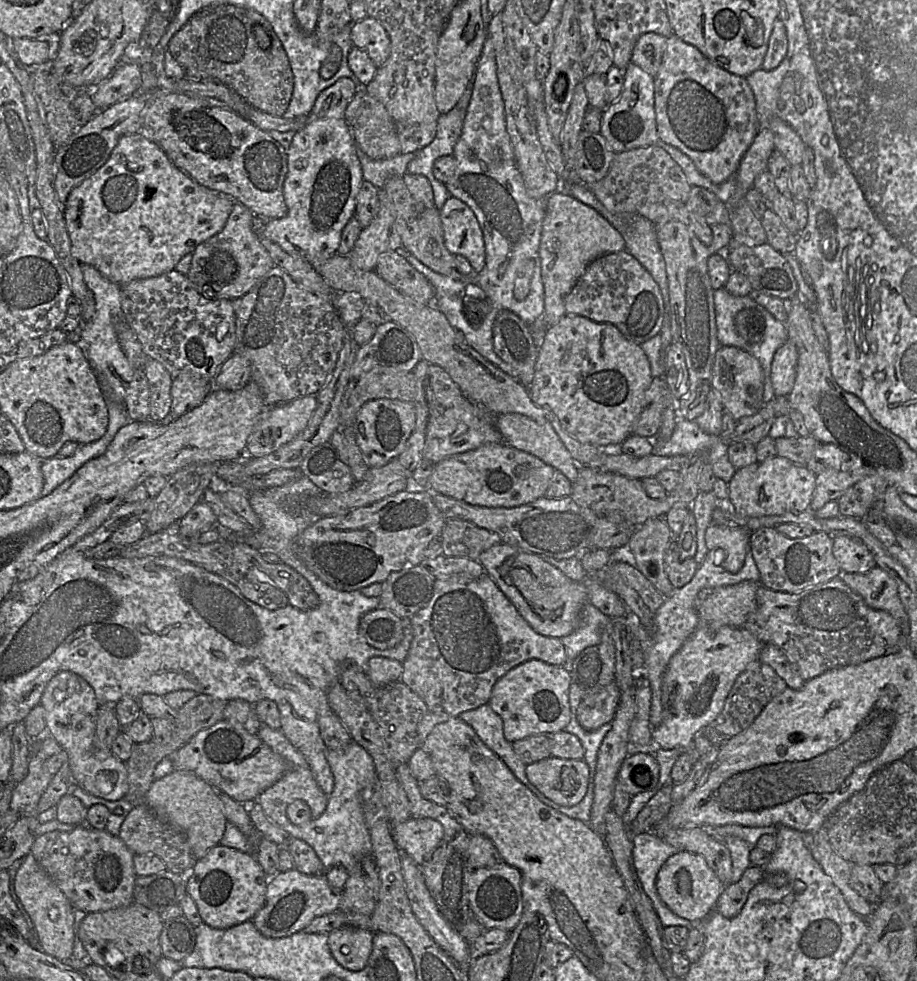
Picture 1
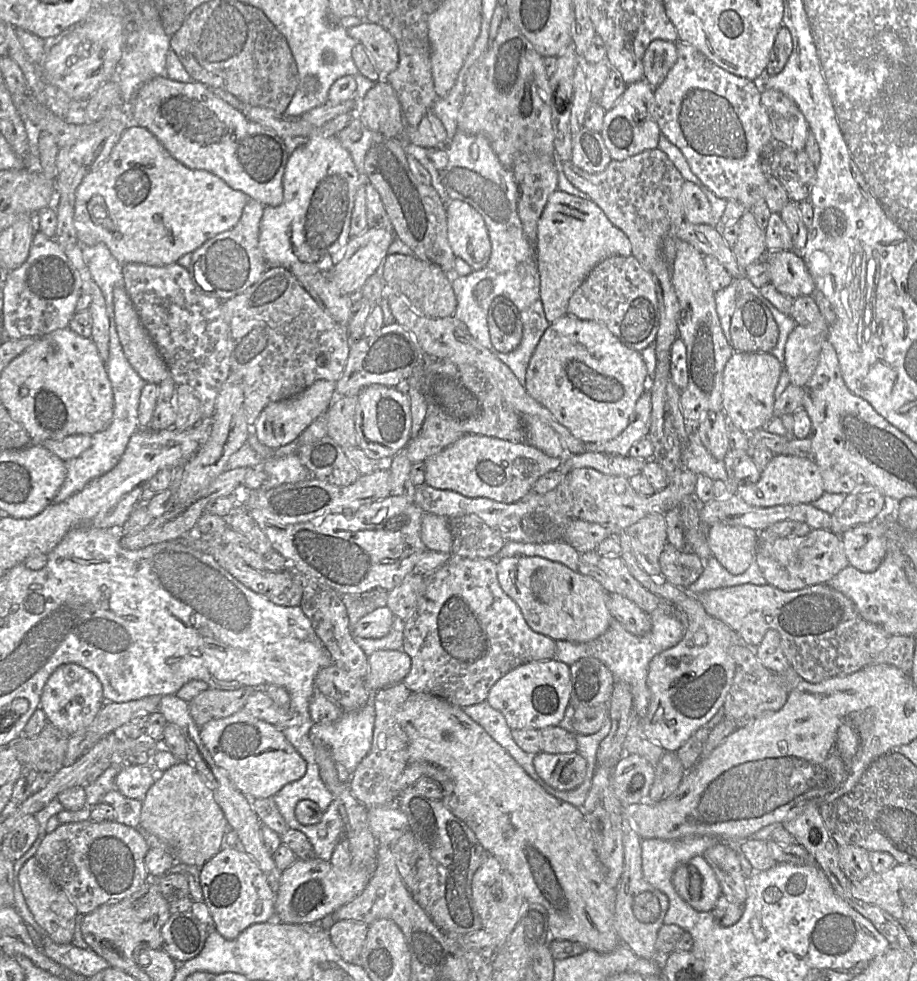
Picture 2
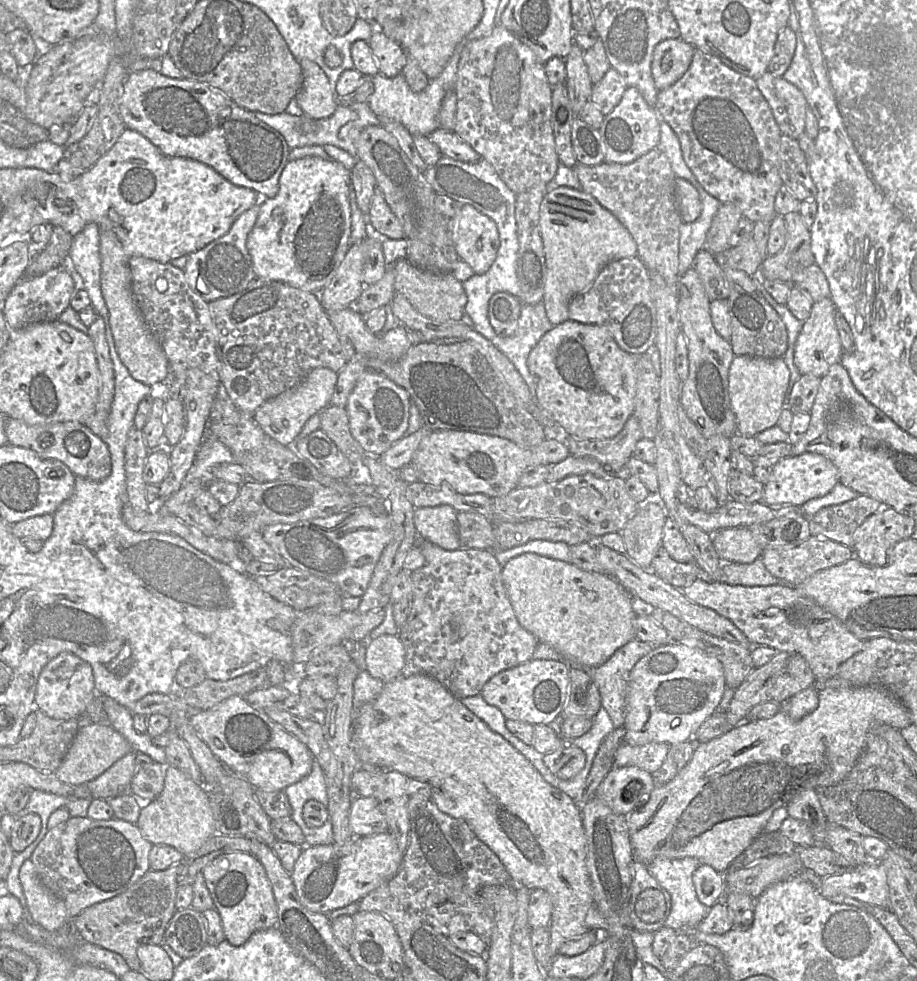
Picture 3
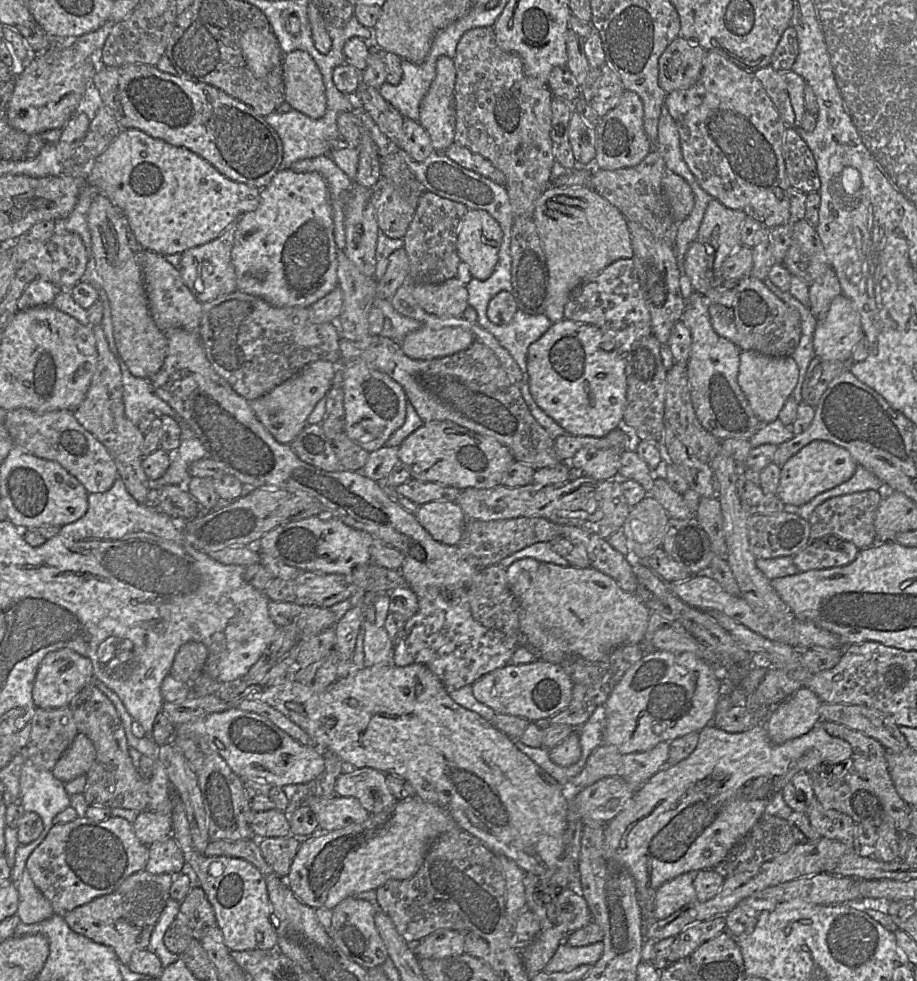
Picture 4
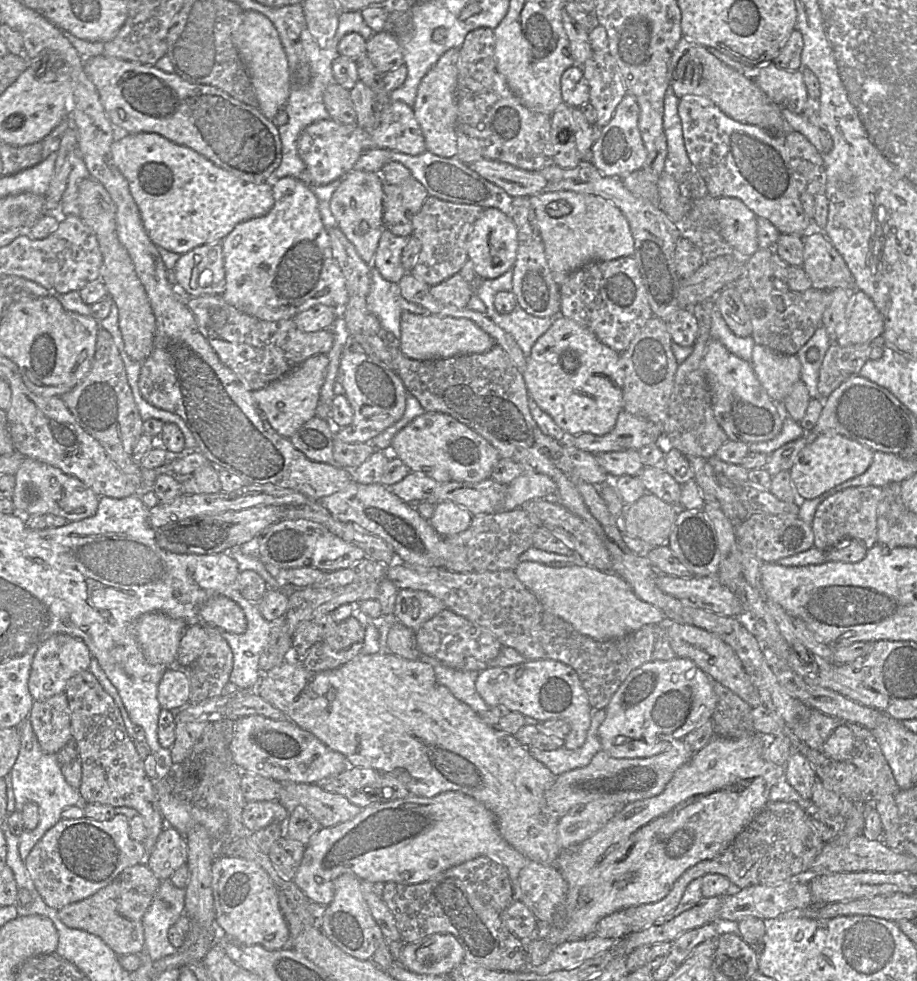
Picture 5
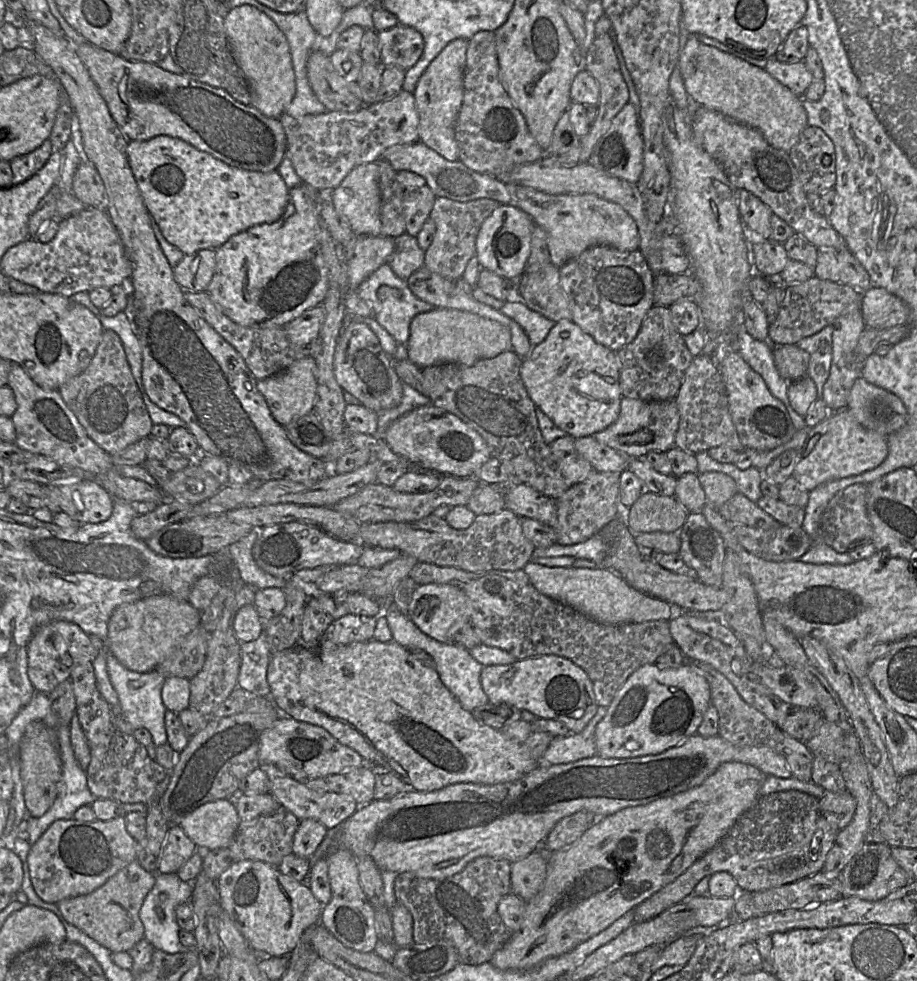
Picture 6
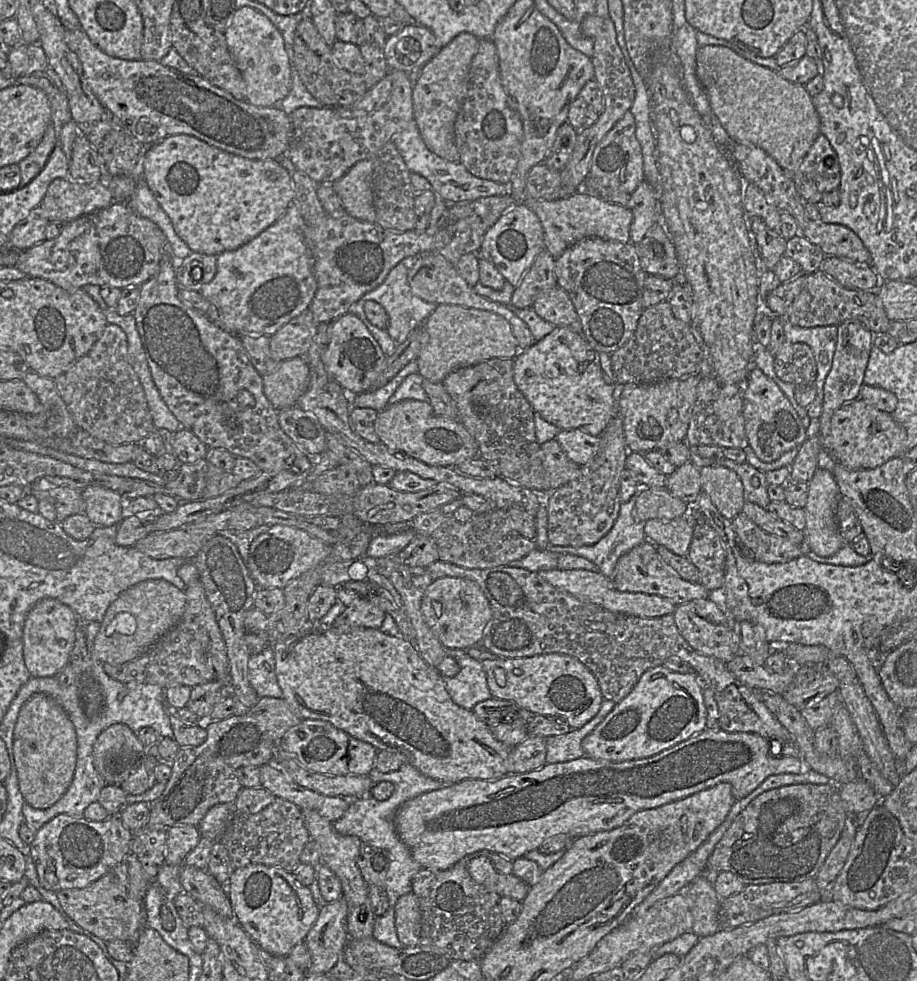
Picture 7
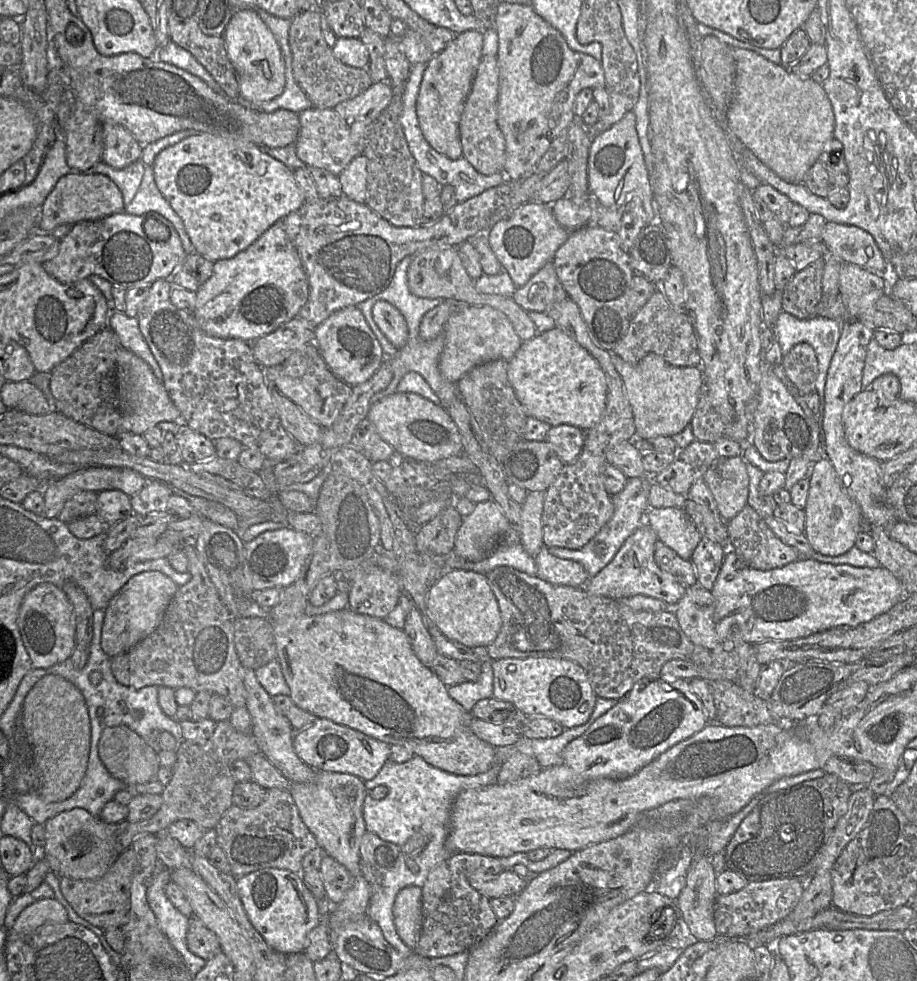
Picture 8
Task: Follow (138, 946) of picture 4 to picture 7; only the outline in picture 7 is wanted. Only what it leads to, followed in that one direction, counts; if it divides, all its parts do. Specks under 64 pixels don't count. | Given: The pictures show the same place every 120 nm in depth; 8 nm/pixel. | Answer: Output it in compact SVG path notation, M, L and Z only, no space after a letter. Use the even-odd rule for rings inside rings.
M129 853L118 865L103 877L82 889L64 889L57 893L64 911L81 928L94 934L104 942L122 940L137 941L144 926L144 897L151 880L146 876L140 861Z

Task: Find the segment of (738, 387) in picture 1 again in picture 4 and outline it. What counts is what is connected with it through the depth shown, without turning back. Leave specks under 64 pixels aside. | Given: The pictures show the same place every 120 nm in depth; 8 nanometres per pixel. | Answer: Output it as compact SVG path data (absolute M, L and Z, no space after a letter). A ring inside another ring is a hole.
M752 350L741 351L737 381L748 403L763 424L778 418L799 378L799 368L791 357L771 357Z

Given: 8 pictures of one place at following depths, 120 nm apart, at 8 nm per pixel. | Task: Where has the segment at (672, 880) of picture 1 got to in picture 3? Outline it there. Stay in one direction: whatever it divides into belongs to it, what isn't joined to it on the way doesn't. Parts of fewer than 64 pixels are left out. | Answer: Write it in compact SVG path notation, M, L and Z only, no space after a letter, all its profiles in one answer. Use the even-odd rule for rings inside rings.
M700 864L693 873L693 884L698 900L707 907L723 901L726 893L725 876L712 866Z

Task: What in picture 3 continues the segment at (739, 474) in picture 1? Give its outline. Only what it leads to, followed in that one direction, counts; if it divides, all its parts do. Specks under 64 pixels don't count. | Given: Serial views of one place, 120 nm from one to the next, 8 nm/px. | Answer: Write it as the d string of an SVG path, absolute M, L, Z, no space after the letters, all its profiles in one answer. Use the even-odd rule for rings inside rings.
M812 452L790 455L774 464L768 482L764 484L762 501L769 505L801 507L807 501L828 493L838 482L838 470L825 456Z

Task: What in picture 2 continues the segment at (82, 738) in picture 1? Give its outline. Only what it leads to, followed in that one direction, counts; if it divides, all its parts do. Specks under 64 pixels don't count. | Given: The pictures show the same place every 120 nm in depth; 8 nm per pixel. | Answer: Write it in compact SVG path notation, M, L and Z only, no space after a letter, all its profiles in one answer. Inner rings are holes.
M74 663L59 666L48 678L41 693L39 708L46 715L47 722L69 736L84 731L94 720L104 704L103 689L97 676L88 669ZM125 763L115 780L116 790L129 799L142 801L158 774L151 763L144 765Z

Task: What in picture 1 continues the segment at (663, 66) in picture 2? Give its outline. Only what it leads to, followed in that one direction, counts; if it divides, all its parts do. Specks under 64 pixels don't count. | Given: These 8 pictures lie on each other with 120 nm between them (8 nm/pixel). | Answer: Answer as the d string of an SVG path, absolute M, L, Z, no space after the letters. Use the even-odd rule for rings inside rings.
M656 33L642 34L633 48L631 62L654 78L662 61L667 38Z

